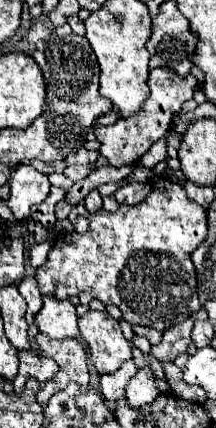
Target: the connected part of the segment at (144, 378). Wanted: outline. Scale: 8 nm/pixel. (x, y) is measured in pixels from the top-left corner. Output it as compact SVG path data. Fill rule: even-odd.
M142 368L142 370L136 372L132 382L126 386L126 396L124 398L128 402L128 408L138 410L144 404L154 402L156 396L158 396L158 390L156 390L154 374L150 372L150 368Z

